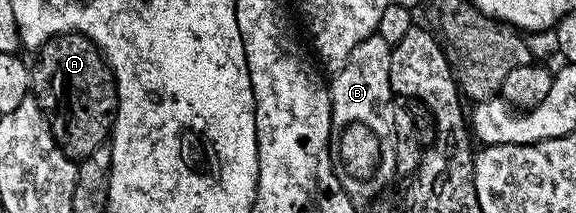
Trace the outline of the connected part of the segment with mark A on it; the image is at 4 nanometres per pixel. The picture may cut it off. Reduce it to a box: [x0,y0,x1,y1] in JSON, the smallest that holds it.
[29,32,117,161]

